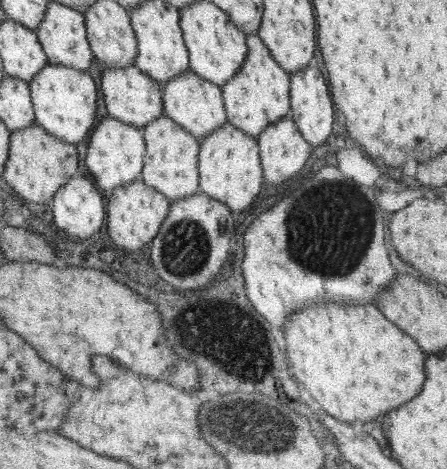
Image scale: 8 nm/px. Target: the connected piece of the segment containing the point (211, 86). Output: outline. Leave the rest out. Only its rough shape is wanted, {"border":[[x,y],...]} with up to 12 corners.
{"border":[[189,69],[164,84],[165,115],[202,141],[227,121],[218,84]]}

